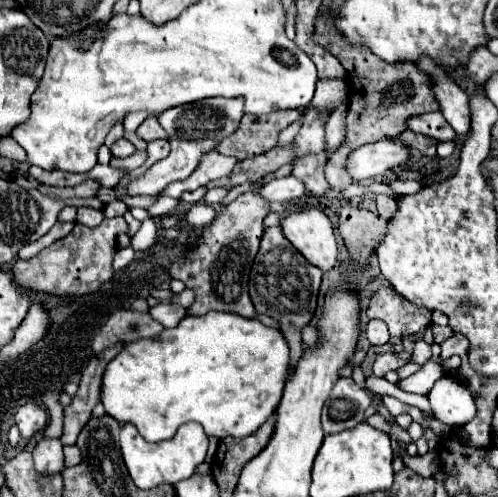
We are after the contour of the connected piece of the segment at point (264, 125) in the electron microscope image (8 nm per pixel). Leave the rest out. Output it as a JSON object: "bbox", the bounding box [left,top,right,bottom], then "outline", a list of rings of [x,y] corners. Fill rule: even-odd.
{"bbox":[216,110,298,160],"outline":[[[276,110],[270,114],[246,114],[238,126],[238,130],[224,138],[216,150],[226,156],[236,156],[240,160],[262,154],[270,150],[278,142],[280,130],[284,130],[288,124],[292,124],[298,118],[298,110]]]}

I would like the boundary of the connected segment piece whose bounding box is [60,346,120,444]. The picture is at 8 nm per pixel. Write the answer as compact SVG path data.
M114 346L112 350L104 350L104 354L92 356L86 370L82 372L82 380L78 386L76 396L72 398L70 406L64 408L64 432L62 432L62 444L76 444L76 438L88 418L92 416L92 408L100 402L102 394L102 376L106 370L106 364L120 352L120 346Z

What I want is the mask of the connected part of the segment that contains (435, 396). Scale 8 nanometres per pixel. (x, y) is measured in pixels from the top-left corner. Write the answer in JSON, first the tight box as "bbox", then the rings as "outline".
{"bbox":[428,378,476,426],"outline":[[[440,378],[428,394],[434,418],[448,426],[464,426],[476,414],[474,398],[460,382],[452,378]]]}

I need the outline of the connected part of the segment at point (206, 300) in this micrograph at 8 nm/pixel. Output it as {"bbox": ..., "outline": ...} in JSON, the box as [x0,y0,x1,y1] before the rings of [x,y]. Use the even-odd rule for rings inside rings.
{"bbox":[170,186,270,318],"outline":[[[258,186],[240,194],[234,202],[230,202],[214,218],[214,222],[202,230],[196,248],[184,254],[182,262],[172,266],[170,270],[172,278],[182,280],[186,288],[194,290],[196,294],[194,304],[188,308],[190,316],[200,316],[210,310],[234,312],[244,318],[260,316],[248,296],[248,274],[264,232],[262,220],[270,210],[268,210],[268,202],[256,198],[256,188]]]}

